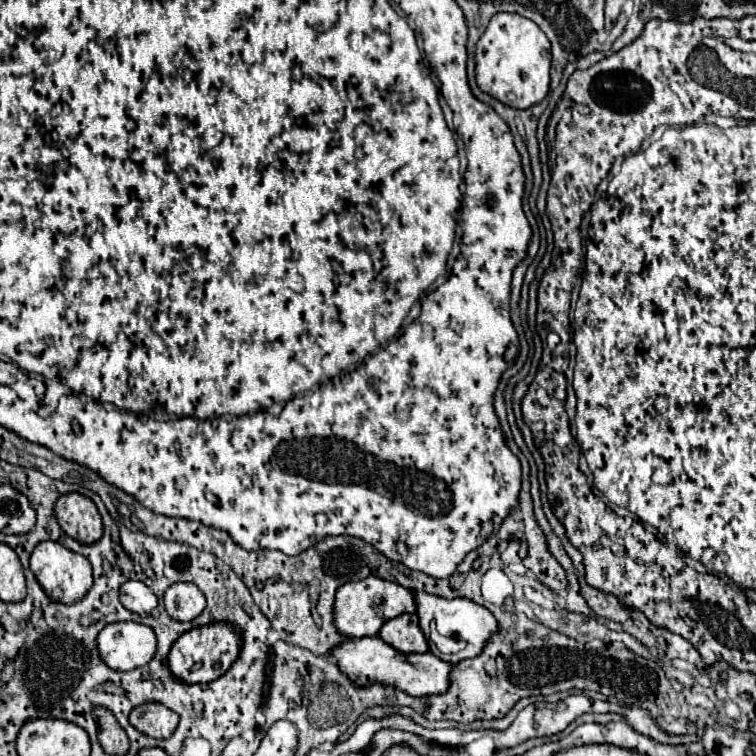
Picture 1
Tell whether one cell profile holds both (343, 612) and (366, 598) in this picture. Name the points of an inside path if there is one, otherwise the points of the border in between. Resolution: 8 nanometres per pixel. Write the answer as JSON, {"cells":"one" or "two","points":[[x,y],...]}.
{"cells":"one","points":[[355,607]]}

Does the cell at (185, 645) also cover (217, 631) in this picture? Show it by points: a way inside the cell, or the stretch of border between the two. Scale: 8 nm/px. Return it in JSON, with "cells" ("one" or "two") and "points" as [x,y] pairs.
{"cells":"one","points":[[195,651],[211,632]]}

